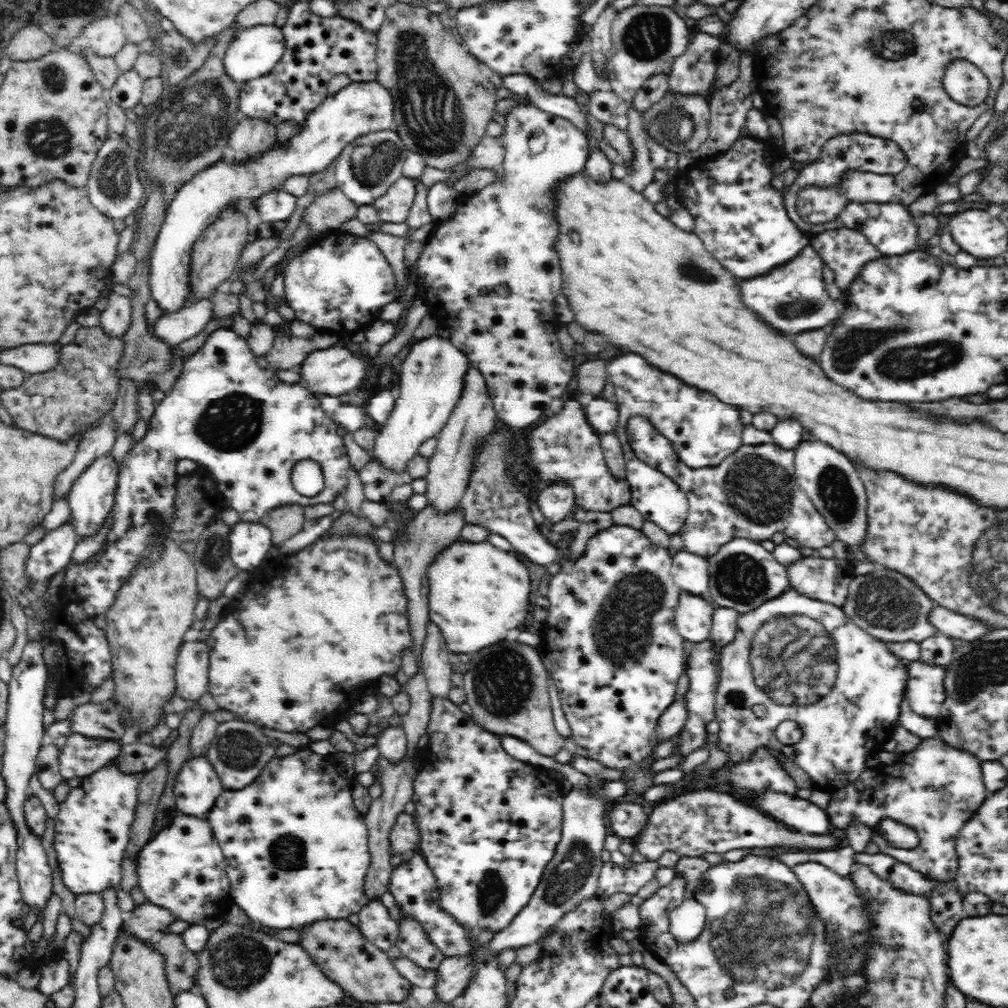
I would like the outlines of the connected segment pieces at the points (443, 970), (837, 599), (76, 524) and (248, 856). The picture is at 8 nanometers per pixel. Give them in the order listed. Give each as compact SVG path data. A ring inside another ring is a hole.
M445 957L437 968L435 992L442 1002L452 1002L465 991L474 976L474 962L468 957Z
M817 555L802 556L786 568L790 590L838 607L846 603L850 583L856 576L851 562L835 557L828 560Z
M112 452L96 458L74 482L67 494L70 505L71 518L70 524L73 525L74 532L78 540L93 536L103 526L111 508L114 504L115 490L119 478L119 468L121 465L116 463L112 457Z
M310 748L298 749L296 753L283 757L274 757L264 766L259 776L248 786L240 790L222 791L220 798L213 803L213 808L208 812L206 820L211 825L213 838L220 842L220 847L226 856L228 866L227 876L231 883L231 899L249 916L253 925L268 926L268 928L305 928L307 925L318 921L327 921L328 918L348 918L350 914L359 913L371 897L364 890L366 876L371 864L371 854L368 847L368 828L365 816L356 809L353 793L355 782L343 778L336 771L335 754L320 755L312 752Z

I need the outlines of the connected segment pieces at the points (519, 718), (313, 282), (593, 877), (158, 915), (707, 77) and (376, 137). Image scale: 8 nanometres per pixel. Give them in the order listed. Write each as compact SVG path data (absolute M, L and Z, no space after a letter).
M500 642L494 646L487 646L478 654L470 656L467 667L463 668L463 688L467 694L467 703L472 708L476 725L496 734L519 738L532 746L536 752L554 757L563 748L565 738L554 727L551 700L548 695L550 676L540 657L536 648L520 644L520 642Z
M328 232L324 240L316 242L312 248L290 260L284 269L284 282L284 298L294 309L295 319L310 323L315 328L328 328L332 332L359 332L360 326L374 323L380 318L380 311L386 304L396 301L394 272L388 266L384 254L370 240L350 236L350 233L338 236Z
M572 789L564 795L562 838L553 860L544 870L544 878L536 887L530 902L512 919L502 932L498 932L488 942L491 954L498 955L506 950L518 950L536 942L550 926L555 926L568 911L572 911L585 899L591 899L597 893L600 872L603 866L600 854L606 838L610 835L604 809L606 803L597 800L588 791Z
M144 903L124 914L122 925L135 936L135 939L146 941L152 938L155 932L164 932L166 926L174 921L172 913L166 907Z
M694 30L686 52L673 60L672 71L667 74L669 90L700 95L713 87L717 70L714 55L719 46L716 37Z
M388 129L379 133L364 134L349 142L334 160L337 186L357 206L372 205L399 178L402 178L403 164L409 154L397 131Z

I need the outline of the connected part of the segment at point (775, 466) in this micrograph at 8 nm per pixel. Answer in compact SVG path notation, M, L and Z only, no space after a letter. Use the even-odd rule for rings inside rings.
M632 417L627 422L627 435L631 447L640 461L668 476L686 493L689 510L685 523L678 534L685 544L685 550L692 554L709 557L716 554L723 544L734 540L734 538L746 538L759 543L763 540L770 540L776 532L784 532L788 538L796 540L800 547L812 548L816 551L824 546L831 546L836 539L835 531L827 525L823 515L816 510L811 498L796 481L793 450L784 449L774 442L756 446L742 445L738 452L729 455L724 462L718 463L717 466L693 470L679 460L679 456L672 449L672 443L654 429L652 423L648 423L646 419ZM744 454L750 458L750 464L748 464L750 468L740 466L740 460Z

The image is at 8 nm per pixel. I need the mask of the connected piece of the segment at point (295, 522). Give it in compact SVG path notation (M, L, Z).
M284 505L278 509L268 510L259 520L270 530L274 545L280 545L304 526L304 507L302 505Z

